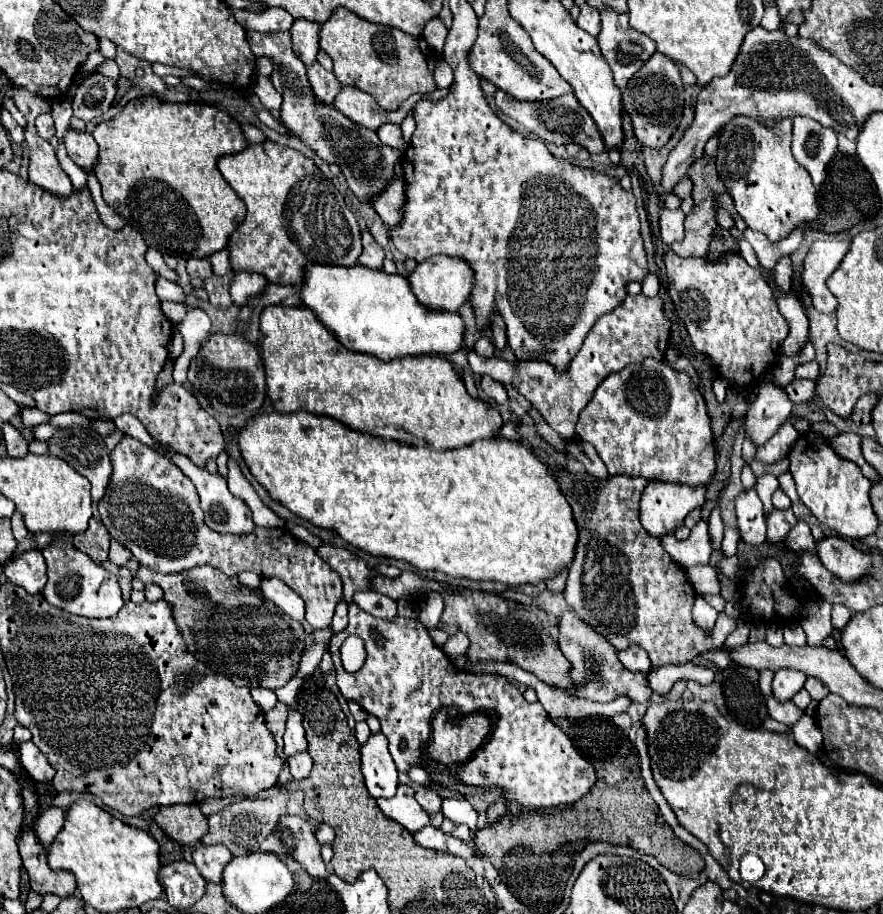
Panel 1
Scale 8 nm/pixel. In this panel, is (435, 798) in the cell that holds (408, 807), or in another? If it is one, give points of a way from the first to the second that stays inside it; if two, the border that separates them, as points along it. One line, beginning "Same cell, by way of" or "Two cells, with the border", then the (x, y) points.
Two cells, with the border (415, 792), (415, 797), (418, 801), (418, 804), (420, 804), (420, 806), (422, 806), (422, 808), (430, 815)

